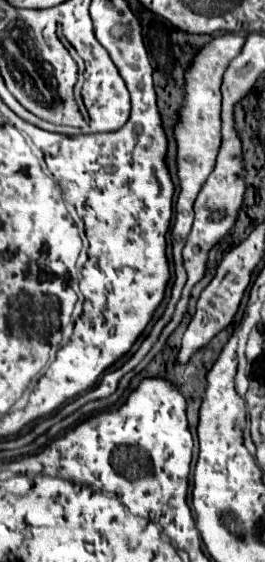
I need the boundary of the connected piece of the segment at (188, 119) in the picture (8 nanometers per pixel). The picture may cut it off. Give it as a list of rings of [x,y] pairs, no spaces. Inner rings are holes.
[[[224,34],[224,36],[216,36],[210,44],[206,44],[200,54],[194,56],[192,66],[186,72],[186,98],[184,98],[184,108],[180,110],[180,122],[174,130],[176,134],[176,142],[178,142],[178,178],[180,178],[180,196],[178,196],[178,204],[176,204],[176,222],[172,226],[172,246],[174,246],[174,266],[176,266],[176,282],[172,286],[172,298],[164,310],[164,316],[154,324],[152,332],[146,336],[146,340],[142,342],[142,346],[134,352],[134,356],[116,372],[106,374],[100,384],[92,390],[88,390],[86,394],[82,394],[80,398],[76,398],[74,402],[70,402],[68,406],[64,406],[58,414],[54,414],[52,418],[46,420],[48,426],[60,422],[62,418],[66,418],[68,414],[76,412],[80,406],[92,402],[92,400],[100,400],[100,398],[108,398],[116,392],[118,382],[124,374],[128,374],[132,368],[136,368],[140,364],[140,360],[150,352],[150,348],[154,346],[154,342],[158,340],[160,332],[164,330],[164,326],[172,320],[174,308],[180,300],[184,282],[186,282],[186,270],[182,264],[182,248],[184,242],[192,230],[192,222],[194,222],[194,200],[200,192],[200,186],[208,180],[208,174],[212,174],[212,166],[216,166],[216,156],[220,152],[220,144],[222,144],[222,120],[220,120],[220,102],[222,102],[222,94],[220,94],[220,86],[222,86],[222,78],[224,78],[224,70],[228,68],[228,62],[232,62],[232,58],[236,58],[236,54],[240,54],[240,50],[244,48],[246,38],[242,34]]]

